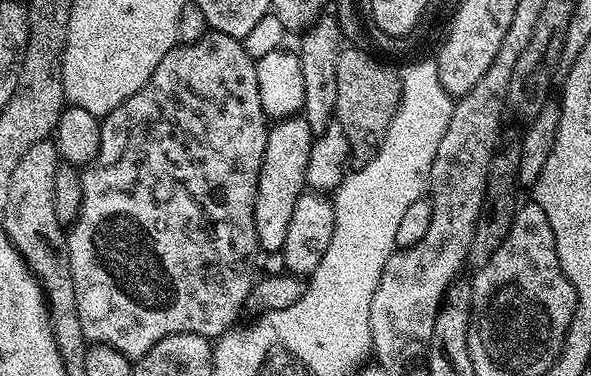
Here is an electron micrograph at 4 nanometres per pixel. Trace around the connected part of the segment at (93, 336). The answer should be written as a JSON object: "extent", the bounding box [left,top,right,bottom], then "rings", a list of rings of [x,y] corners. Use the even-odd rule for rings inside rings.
{"extent":[66,32,270,360],"rings":[[[207,32],[201,38],[196,38],[193,42],[177,44],[172,47],[170,52],[166,52],[166,56],[162,56],[162,61],[158,63],[158,68],[154,68],[154,72],[150,76],[150,80],[146,80],[146,84],[142,84],[142,88],[138,88],[138,92],[134,92],[134,96],[130,96],[122,104],[118,104],[118,108],[111,110],[109,114],[103,115],[100,124],[100,143],[98,144],[98,152],[94,156],[94,160],[83,167],[80,176],[80,208],[71,223],[70,229],[66,234],[66,249],[68,251],[68,267],[70,268],[70,276],[74,280],[74,300],[78,304],[78,316],[82,324],[82,332],[89,343],[104,343],[112,348],[118,348],[118,352],[122,356],[139,360],[143,354],[150,352],[150,348],[154,348],[154,344],[158,340],[162,340],[171,334],[197,334],[209,340],[215,340],[221,334],[228,333],[237,325],[236,317],[247,307],[250,302],[250,295],[254,285],[254,273],[252,274],[252,257],[258,254],[256,245],[256,229],[254,228],[254,200],[256,199],[256,189],[258,188],[258,176],[262,168],[262,156],[266,152],[266,136],[270,119],[264,113],[262,108],[262,96],[258,92],[258,74],[256,72],[257,59],[251,58],[246,52],[243,41],[234,36],[226,36],[225,34],[217,34],[215,32]]]}

